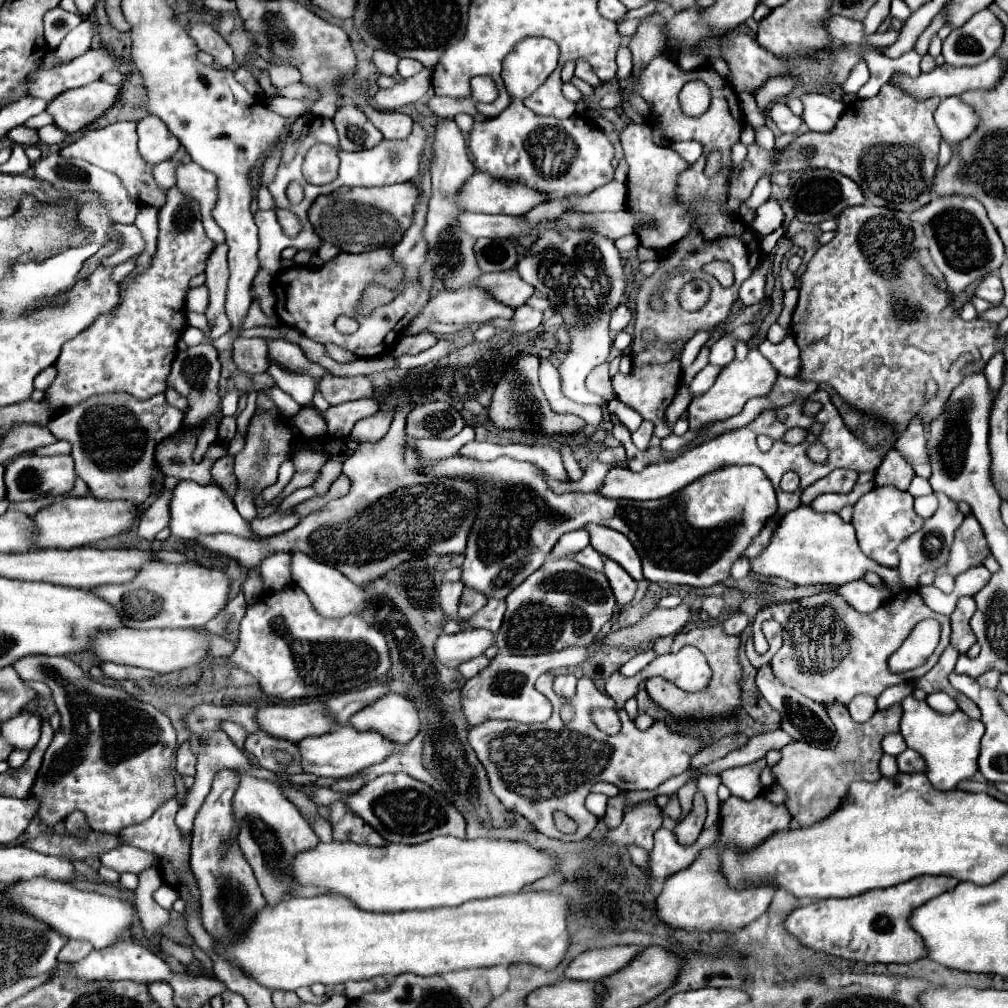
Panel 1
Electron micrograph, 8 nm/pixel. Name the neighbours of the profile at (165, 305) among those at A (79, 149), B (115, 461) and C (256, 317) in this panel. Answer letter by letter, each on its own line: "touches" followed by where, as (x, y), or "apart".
A: touches (165, 199)
B: touches (88, 397)
C: apart

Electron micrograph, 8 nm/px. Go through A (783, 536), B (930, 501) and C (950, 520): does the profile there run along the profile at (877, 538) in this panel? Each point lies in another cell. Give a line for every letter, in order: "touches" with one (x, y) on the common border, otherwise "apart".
A: touches (864, 553)
B: touches (915, 511)
C: touches (905, 539)

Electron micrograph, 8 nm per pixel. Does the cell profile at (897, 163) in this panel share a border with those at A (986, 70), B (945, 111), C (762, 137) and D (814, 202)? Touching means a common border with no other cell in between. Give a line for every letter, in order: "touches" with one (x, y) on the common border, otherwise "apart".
A: touches (911, 95)
B: touches (935, 121)
C: touches (763, 147)
D: touches (840, 173)

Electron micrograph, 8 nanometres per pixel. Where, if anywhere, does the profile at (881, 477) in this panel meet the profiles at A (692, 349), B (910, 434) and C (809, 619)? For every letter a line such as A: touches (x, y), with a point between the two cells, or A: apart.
A: apart
B: touches (905, 460)
C: apart

